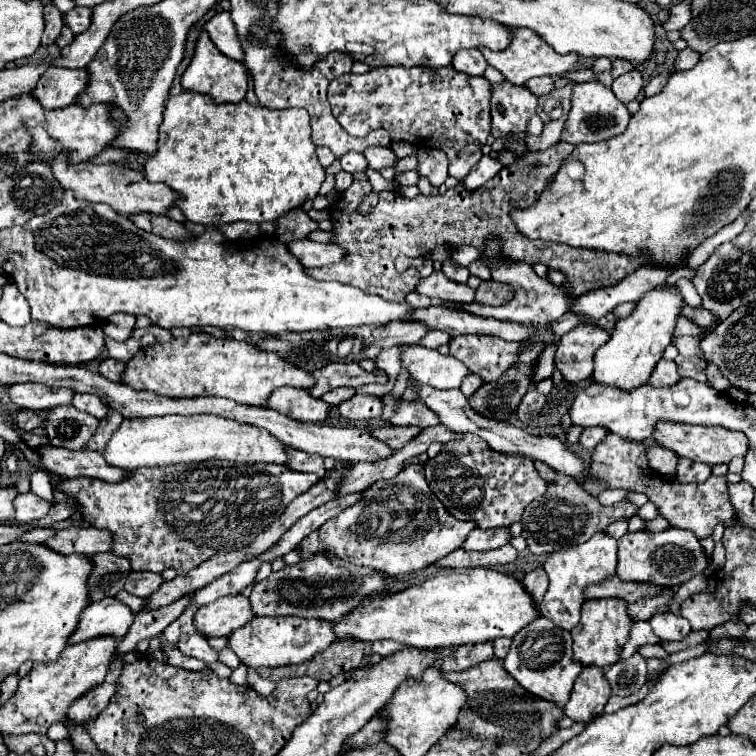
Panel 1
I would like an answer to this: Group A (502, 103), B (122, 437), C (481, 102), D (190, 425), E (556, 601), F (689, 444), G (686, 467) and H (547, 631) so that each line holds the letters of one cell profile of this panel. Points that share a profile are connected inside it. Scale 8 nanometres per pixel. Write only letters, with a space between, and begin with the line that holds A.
A
B D
C
E
F
G
H

